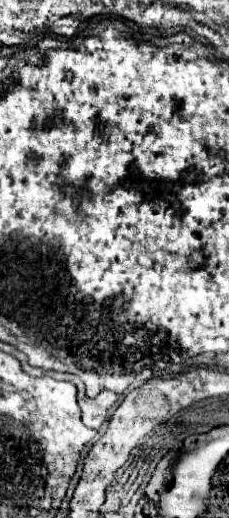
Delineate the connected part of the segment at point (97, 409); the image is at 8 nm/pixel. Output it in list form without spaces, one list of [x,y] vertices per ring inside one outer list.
[[[73,376],[73,384],[77,384],[77,390],[79,390],[77,392],[77,398],[79,398],[77,402],[79,402],[79,408],[81,408],[83,424],[87,428],[95,428],[97,430],[105,422],[109,408],[117,402],[117,394],[105,390],[97,398],[87,398],[85,396],[85,386],[83,386],[83,382],[77,376]]]

